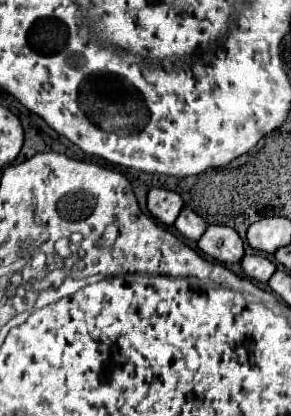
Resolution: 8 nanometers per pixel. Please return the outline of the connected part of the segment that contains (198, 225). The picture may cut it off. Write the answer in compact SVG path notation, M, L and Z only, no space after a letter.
M183 208L181 214L179 214L179 218L175 220L175 228L177 228L185 238L197 242L197 240L201 238L201 232L205 232L207 224L205 224L203 218L197 216L193 210Z

